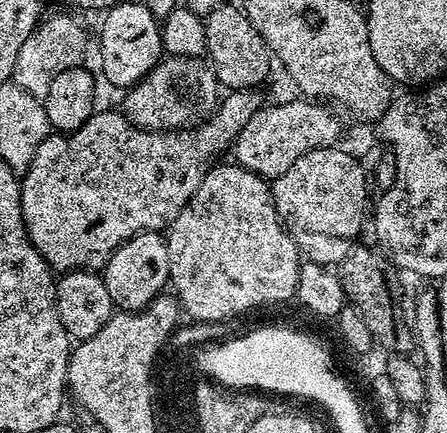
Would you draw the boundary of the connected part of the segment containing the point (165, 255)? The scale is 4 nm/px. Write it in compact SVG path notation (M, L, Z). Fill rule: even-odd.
M140 232L122 246L104 265L102 275L113 305L121 312L143 312L170 284L170 250L160 232Z

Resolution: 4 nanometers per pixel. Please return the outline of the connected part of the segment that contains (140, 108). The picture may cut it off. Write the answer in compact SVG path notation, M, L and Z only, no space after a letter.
M165 55L150 75L127 89L125 96L128 97L122 105L123 111L138 127L150 128L154 132L184 130L207 121L216 111L222 96L222 85L216 79L216 69L211 63L195 56Z

